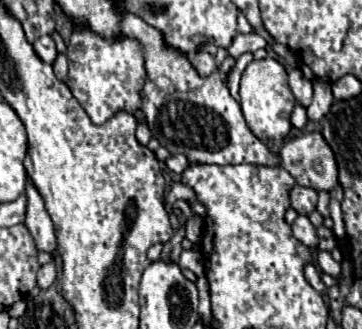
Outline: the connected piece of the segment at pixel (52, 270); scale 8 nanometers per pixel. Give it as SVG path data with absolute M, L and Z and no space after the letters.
M48 262L46 266L42 266L38 270L38 286L40 288L48 288L54 280L56 280L56 264Z

